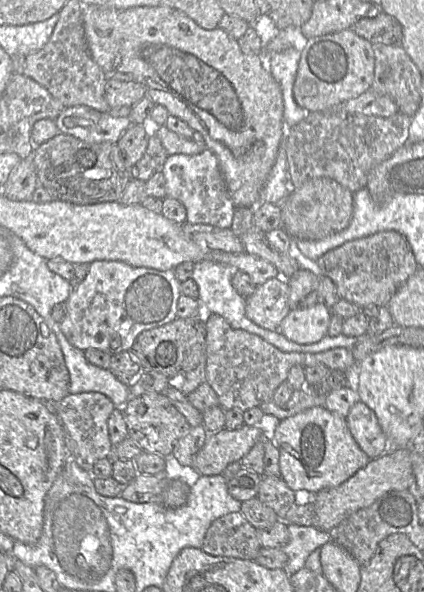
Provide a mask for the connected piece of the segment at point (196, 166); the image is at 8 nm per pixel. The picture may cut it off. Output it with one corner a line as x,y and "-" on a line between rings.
205,149
194,155
168,155
161,172
165,178
166,197
177,199
184,205
187,223
231,229
235,206
221,174
218,159
213,152

